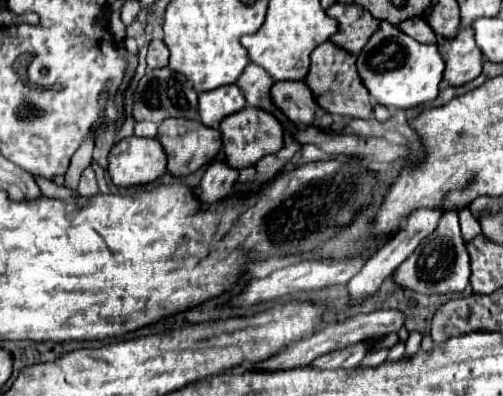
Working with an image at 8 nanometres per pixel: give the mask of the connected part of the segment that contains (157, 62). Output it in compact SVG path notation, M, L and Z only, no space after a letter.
M154 38L148 46L148 56L146 56L148 66L150 68L164 68L164 66L168 66L168 56L170 56L170 52L168 52L168 46L164 44L164 40Z

